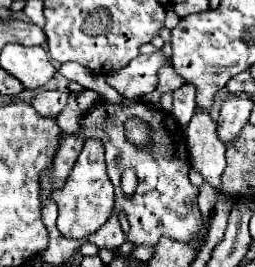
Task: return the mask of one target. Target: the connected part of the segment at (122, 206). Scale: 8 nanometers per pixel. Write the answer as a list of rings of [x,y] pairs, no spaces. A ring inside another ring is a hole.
[[[97,100],[95,106],[83,114],[81,118],[81,130],[77,134],[61,134],[59,148],[53,158],[53,172],[41,178],[41,184],[45,190],[51,188],[63,188],[65,180],[69,178],[69,172],[83,148],[83,142],[87,138],[97,138],[105,144],[107,154],[107,174],[109,180],[115,186],[115,206],[111,218],[101,226],[93,236],[87,236],[85,242],[93,242],[97,248],[107,248],[107,250],[117,250],[123,242],[131,244],[145,244],[153,246],[161,236],[181,240],[185,244],[197,244],[199,248],[205,244],[207,238],[207,228],[203,224],[201,212],[197,208],[197,192],[199,188],[189,182],[189,154],[185,148],[185,138],[181,132],[173,130],[183,130],[177,120],[151,104],[145,104],[141,100],[121,100],[121,104],[111,104],[107,100]],[[131,116],[143,118],[147,124],[153,128],[153,148],[151,150],[139,150],[135,144],[125,140],[123,134],[123,122]],[[125,168],[133,168],[137,174],[137,190],[133,196],[125,196],[121,190],[121,174]],[[131,200],[131,202],[129,202]],[[119,212],[125,212],[131,230],[125,234],[121,232],[119,226]]]

